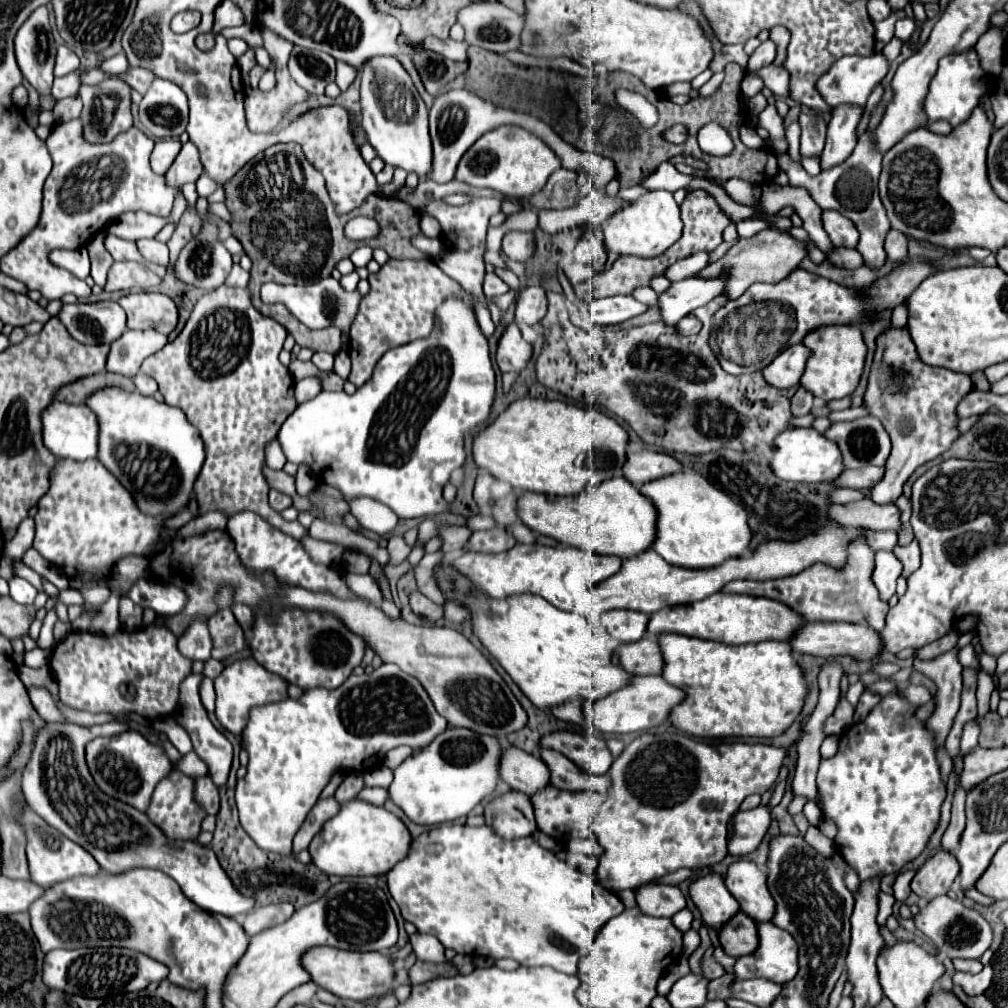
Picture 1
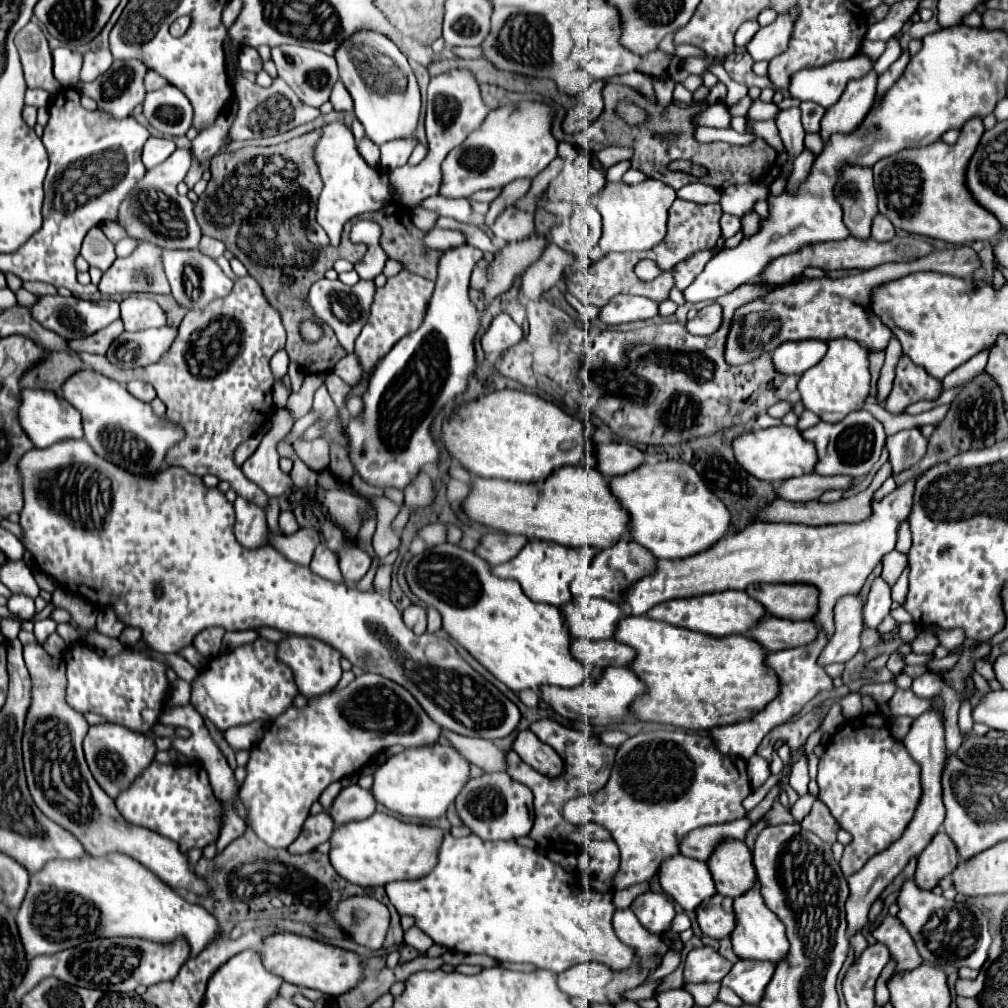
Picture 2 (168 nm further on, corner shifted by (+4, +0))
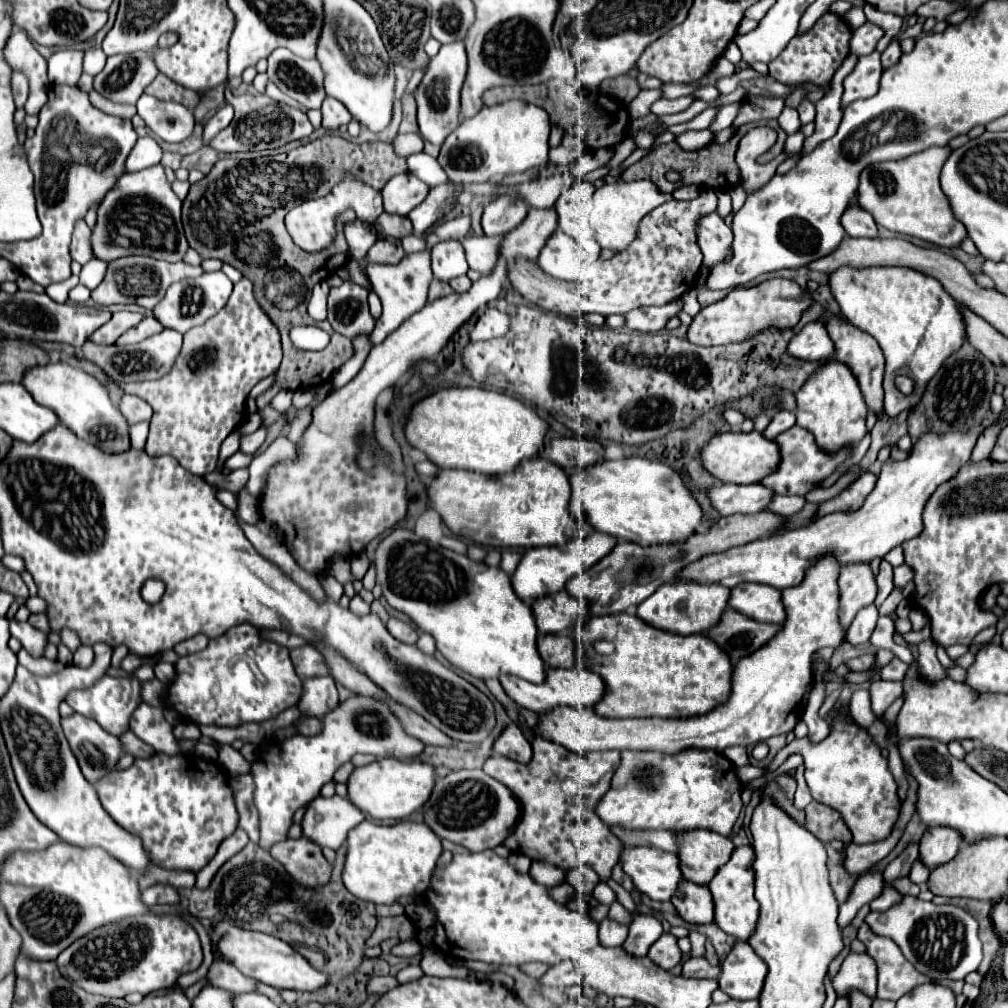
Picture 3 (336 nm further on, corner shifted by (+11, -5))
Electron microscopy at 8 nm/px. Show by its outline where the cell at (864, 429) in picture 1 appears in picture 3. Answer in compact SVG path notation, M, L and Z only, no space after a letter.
M794 425L792 429L780 433L778 437L774 437L774 443L780 447L780 463L778 463L776 471L772 475L768 475L768 479L762 479L760 483L764 487L772 489L776 495L806 495L822 479L832 475L836 471L836 467L844 459L848 459L850 451L852 451L852 449L844 449L842 453L836 453L836 455L822 453L820 447L814 443L812 433L808 433L806 429L802 429L798 425Z

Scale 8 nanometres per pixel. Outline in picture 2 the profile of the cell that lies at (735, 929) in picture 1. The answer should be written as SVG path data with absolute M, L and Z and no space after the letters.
M715 894L697 908L697 922L705 936L723 940L735 930L735 910L731 898Z

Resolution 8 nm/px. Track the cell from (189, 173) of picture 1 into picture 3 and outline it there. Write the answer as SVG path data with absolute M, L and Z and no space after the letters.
M162 165L124 173L116 187L112 187L98 205L96 225L92 229L92 255L106 263L130 255L146 255L170 263L180 261L188 249L180 221L180 207L182 201L166 181Z

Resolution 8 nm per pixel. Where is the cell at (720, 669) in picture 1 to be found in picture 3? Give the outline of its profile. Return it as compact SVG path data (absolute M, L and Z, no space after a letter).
M616 613L590 617L584 627L574 629L578 641L578 667L598 673L606 685L606 695L592 709L604 717L692 717L712 711L730 693L732 663L728 655L706 635L676 635L644 623L636 615Z

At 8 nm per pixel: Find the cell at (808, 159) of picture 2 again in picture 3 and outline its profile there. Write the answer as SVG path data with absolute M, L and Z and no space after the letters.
M848 55L846 61L842 63L842 67L836 71L836 75L832 77L832 91L828 91L828 95L824 95L824 99L820 99L820 103L816 103L816 131L812 137L808 137L804 141L804 155L810 153L818 143L830 139L832 135L836 135L838 125L842 121L842 107L840 107L840 99L842 99L842 81L844 77L854 69L858 57L856 55Z

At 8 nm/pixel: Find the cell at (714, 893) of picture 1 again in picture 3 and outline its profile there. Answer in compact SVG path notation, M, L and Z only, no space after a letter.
M624 845L620 863L622 871L632 879L634 889L656 901L670 901L682 881L680 859L656 847Z

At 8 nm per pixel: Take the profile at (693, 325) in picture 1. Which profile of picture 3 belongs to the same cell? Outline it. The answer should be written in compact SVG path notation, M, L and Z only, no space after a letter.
M776 277L756 287L736 287L724 299L710 307L704 307L694 317L688 329L688 341L696 345L728 345L748 341L768 329L790 329L800 321L802 313L812 307L812 303L812 295L802 291L802 287L790 279Z

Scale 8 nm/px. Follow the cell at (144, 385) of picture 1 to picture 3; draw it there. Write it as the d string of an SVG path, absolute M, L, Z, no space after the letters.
M124 395L120 399L120 411L128 419L130 425L140 423L140 421L150 421L152 417L152 407L136 395Z

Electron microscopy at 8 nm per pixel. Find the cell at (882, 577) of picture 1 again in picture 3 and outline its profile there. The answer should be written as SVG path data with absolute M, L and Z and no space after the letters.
M868 605L868 607L860 609L856 619L848 627L848 633L846 633L844 639L850 645L864 645L870 639L872 631L876 627L876 621L878 621L878 609L876 609L876 605Z

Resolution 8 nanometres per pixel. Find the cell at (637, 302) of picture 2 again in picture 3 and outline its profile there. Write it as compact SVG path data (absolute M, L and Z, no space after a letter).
M676 299L674 303L666 303L662 307L644 307L644 309L630 311L626 315L626 327L642 333L662 331L666 329L666 323L682 311L682 307L684 307L682 299Z

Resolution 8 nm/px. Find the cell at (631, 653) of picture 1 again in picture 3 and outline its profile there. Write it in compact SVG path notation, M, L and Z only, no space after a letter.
M570 633L564 635L540 635L538 653L548 663L548 667L564 667L574 669L576 659L576 639Z

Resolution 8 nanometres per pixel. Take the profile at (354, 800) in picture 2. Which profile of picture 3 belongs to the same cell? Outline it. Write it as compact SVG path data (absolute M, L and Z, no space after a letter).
M316 797L308 803L302 819L302 835L320 847L340 849L348 831L364 821L364 813L346 797Z

